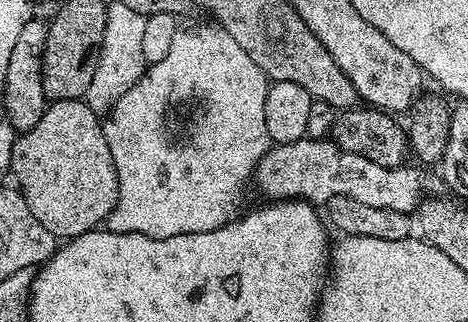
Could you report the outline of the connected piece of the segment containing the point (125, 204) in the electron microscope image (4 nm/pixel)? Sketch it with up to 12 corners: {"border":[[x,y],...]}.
{"border":[[180,30],[106,115],[106,223],[216,230],[270,149],[270,80]]}

